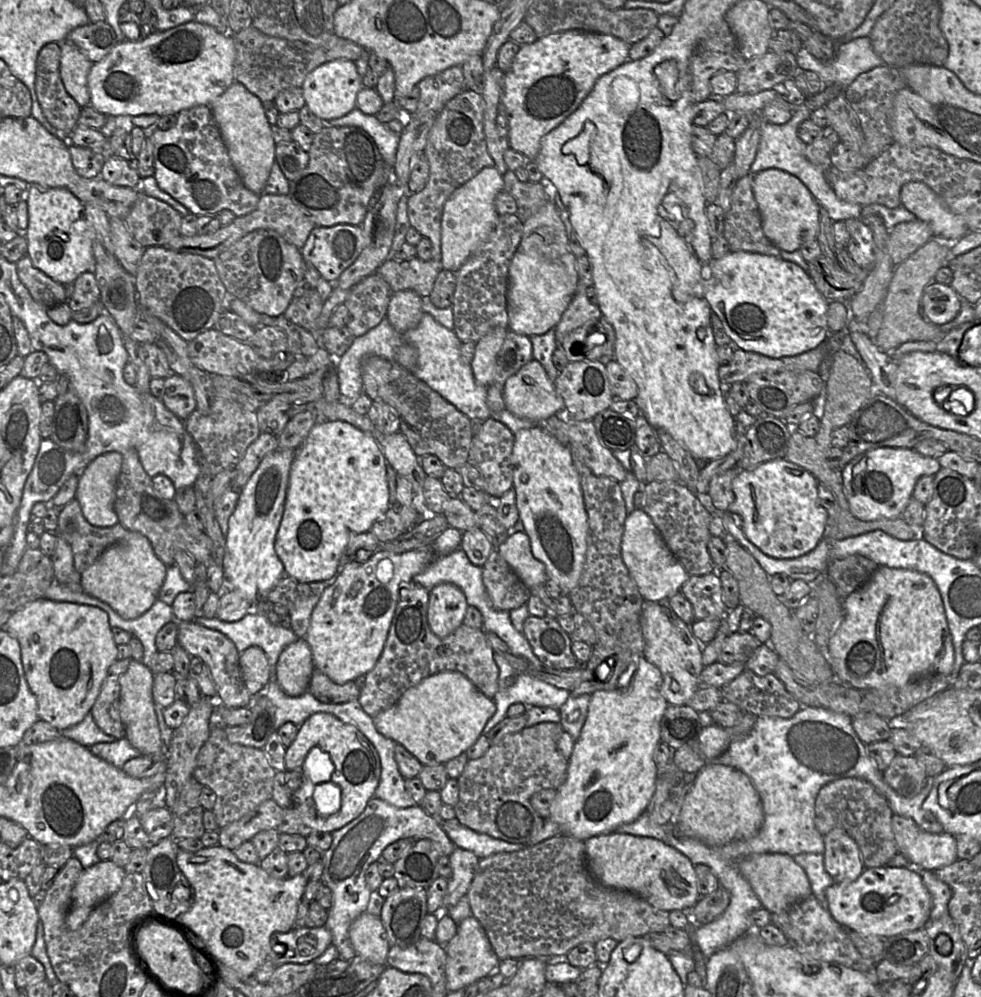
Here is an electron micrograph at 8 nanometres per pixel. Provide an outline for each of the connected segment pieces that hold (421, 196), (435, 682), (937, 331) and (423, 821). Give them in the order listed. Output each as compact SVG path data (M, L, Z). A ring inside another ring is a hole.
M469 89L451 99L431 127L424 152L430 166L428 181L419 192L409 195L408 218L411 227L432 244L432 260L441 261L441 221L444 204L451 194L485 167L494 167L484 134L484 99Z
M443 671L408 688L393 706L380 712L372 720L380 734L404 746L422 765L437 765L445 764L466 752L483 734L485 725L495 711L494 700L478 690L464 674L458 671Z
M932 238L912 255L910 255L906 260L895 266L885 298L883 300L883 322L874 341L875 345L882 352L891 353L892 350L901 344L909 341L934 341L937 343L942 340L948 332L943 331L940 326L935 323L928 323L924 321L919 314L919 306L926 286L934 281L934 277L941 267L948 265L948 261L951 256L949 243L952 242L955 241L943 241L938 238Z
M373 796L364 811L354 820L331 833L332 844L323 852L323 874L321 881L332 892L332 906L328 910L325 927L331 932L332 944L337 948L339 958L352 960L356 955L349 938L352 922L366 911L371 890L365 880L367 868L379 860L382 851L402 838L429 839L439 846L441 855L449 856L456 846L446 835L437 820L420 805L399 808Z

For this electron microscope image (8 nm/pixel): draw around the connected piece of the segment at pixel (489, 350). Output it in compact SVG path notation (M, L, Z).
M495 328L475 343L470 366L477 384L487 387L493 382L497 355L509 331L509 328Z

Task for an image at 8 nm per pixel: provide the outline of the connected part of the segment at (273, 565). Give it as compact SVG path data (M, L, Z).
M277 449L266 455L240 490L235 510L228 521L223 560L225 582L251 603L264 598L285 576L274 543L284 512L290 468L295 454L296 449Z

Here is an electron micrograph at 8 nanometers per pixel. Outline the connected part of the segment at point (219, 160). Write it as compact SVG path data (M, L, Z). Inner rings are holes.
M198 105L182 110L177 114L177 120L173 127L168 130L160 130L155 127L149 132L153 143L154 177L158 186L184 205L190 213L200 216L218 214L220 211L228 209L236 217L239 217L256 208L259 195L246 188L236 171L210 106Z

